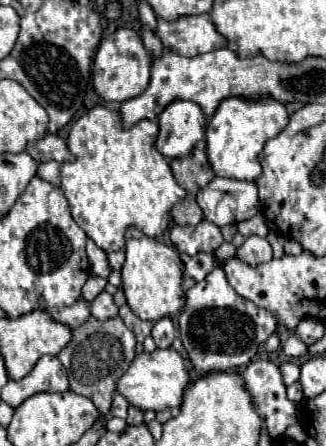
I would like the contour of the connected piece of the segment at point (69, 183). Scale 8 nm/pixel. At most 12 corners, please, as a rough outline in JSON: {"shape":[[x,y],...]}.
{"shape":[[100,105],[69,130],[73,220],[105,252],[149,238],[185,198],[155,148]]}

